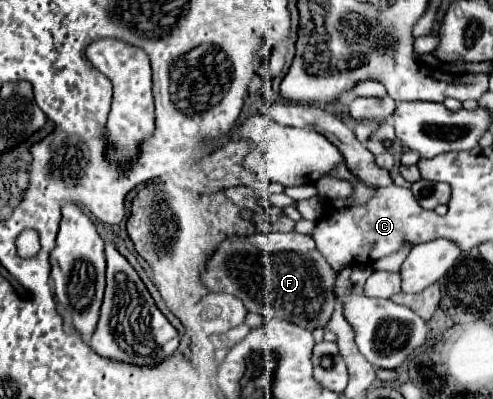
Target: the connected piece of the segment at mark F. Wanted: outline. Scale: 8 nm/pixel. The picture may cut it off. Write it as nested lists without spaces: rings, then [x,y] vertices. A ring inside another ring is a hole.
[[[288,232],[232,236],[224,240],[208,260],[202,282],[210,292],[238,296],[250,312],[258,312],[264,318],[282,318],[306,330],[316,330],[326,328],[334,312],[336,276],[338,272],[318,252],[312,236]]]

